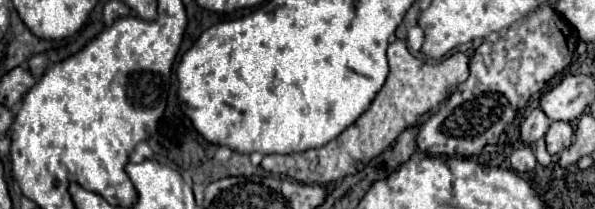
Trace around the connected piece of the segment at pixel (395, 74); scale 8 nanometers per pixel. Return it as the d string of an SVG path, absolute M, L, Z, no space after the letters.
M400 39L388 45L388 63L390 75L384 87L378 91L366 113L356 123L352 123L338 139L304 153L266 155L260 165L270 173L288 175L300 183L324 185L332 179L338 181L348 173L354 173L358 163L366 163L380 155L404 129L414 127L426 113L440 107L442 101L446 101L448 95L452 95L452 91L458 87L458 83L468 77L464 53L454 53L440 63L422 63L414 55L410 55L406 43Z

